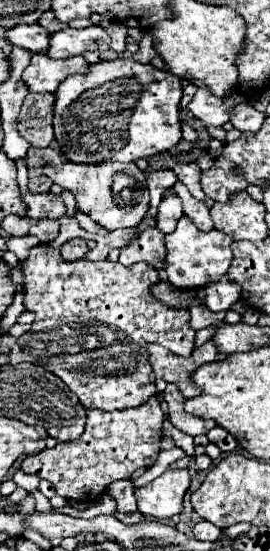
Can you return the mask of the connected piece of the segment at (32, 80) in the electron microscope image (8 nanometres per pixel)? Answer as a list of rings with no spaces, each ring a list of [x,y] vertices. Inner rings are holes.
[[[36,53],[32,55],[30,65],[22,73],[22,81],[30,91],[36,93],[54,93],[58,85],[72,73],[86,73],[88,63],[84,57],[70,57],[70,59],[50,59],[48,55]]]

